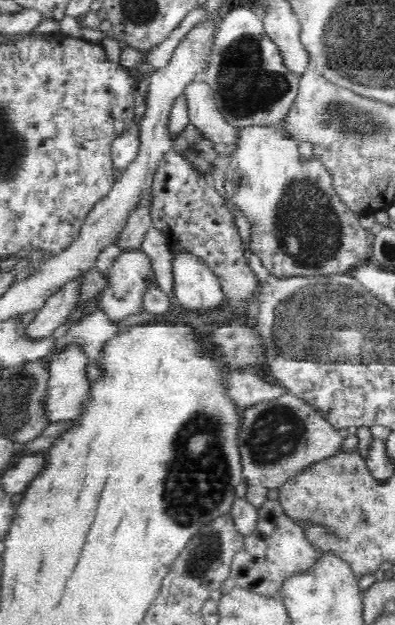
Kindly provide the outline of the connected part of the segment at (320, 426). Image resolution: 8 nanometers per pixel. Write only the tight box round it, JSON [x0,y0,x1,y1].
[235,393,344,489]

